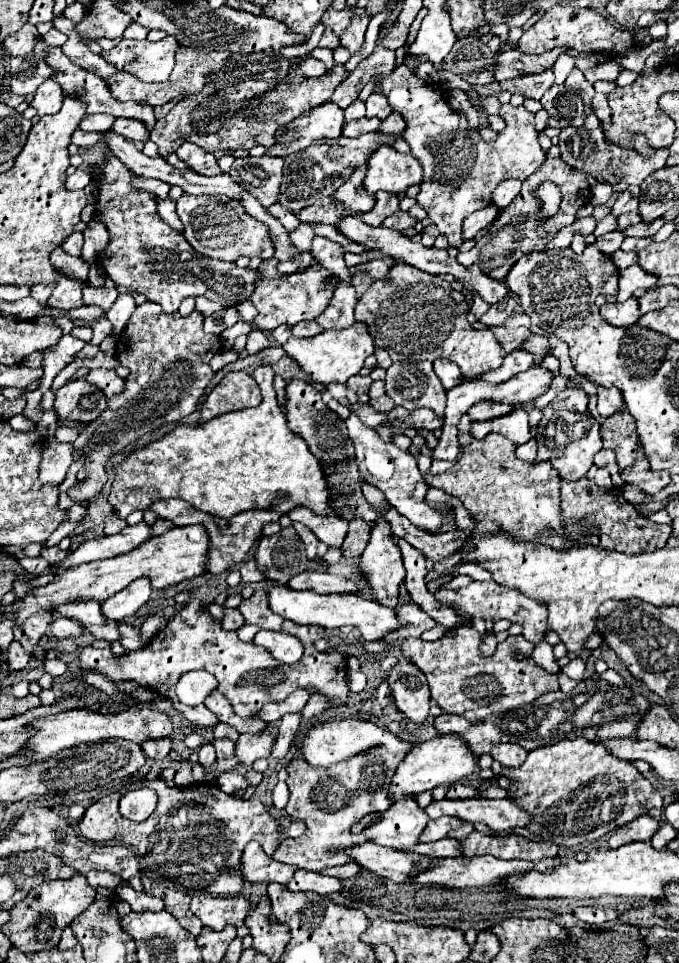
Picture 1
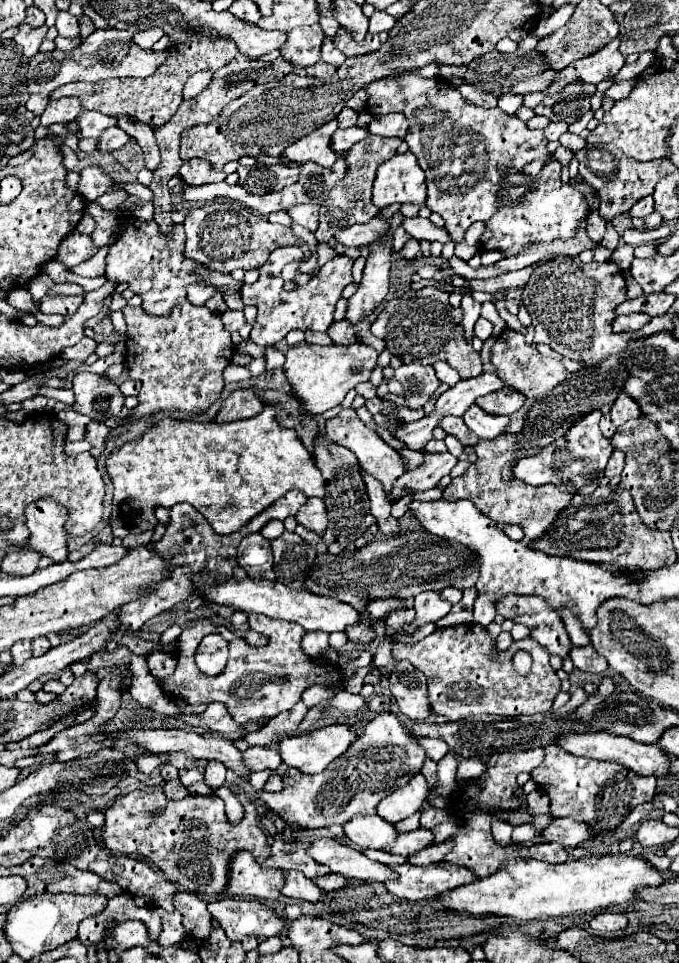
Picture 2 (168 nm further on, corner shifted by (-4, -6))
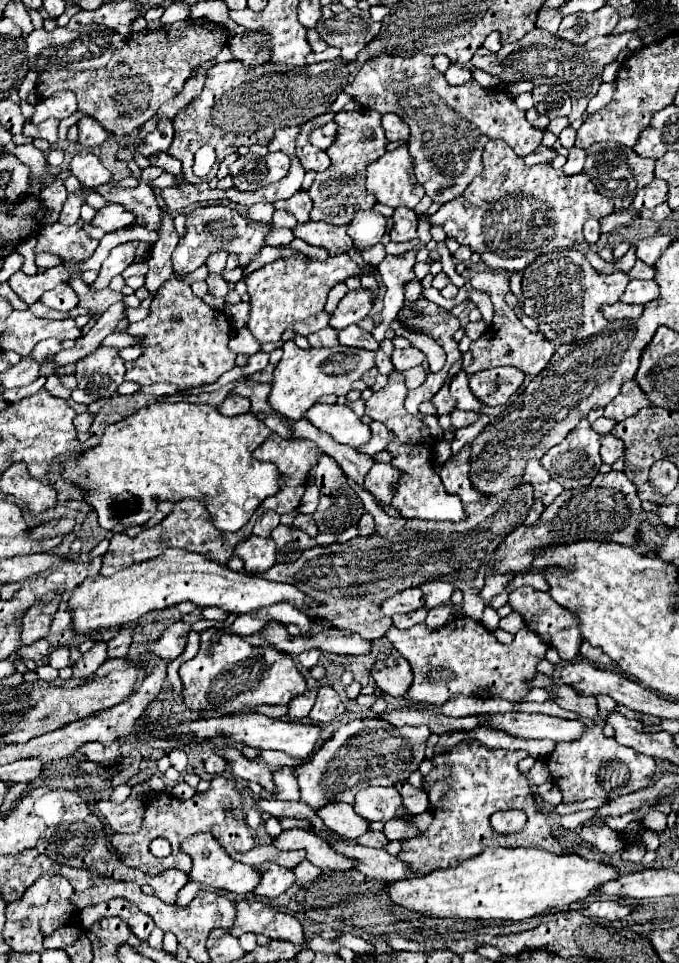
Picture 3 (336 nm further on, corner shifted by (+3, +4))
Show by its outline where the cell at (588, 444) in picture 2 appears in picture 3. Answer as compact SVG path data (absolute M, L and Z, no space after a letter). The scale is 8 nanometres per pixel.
M581 419L579 425L557 445L553 447L543 459L543 467L559 481L565 489L581 489L591 485L591 481L597 477L599 467L601 467L601 457L599 457L599 435L591 429L587 419Z

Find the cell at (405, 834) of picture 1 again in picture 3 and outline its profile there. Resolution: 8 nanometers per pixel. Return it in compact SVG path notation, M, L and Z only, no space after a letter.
M329 803L321 809L317 809L317 817L335 833L347 837L347 839L357 839L359 835L367 833L369 823L359 817L349 803Z

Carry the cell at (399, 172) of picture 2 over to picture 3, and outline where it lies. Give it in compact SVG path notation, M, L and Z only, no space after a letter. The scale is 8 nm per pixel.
M401 145L395 151L387 151L367 169L367 191L373 193L379 203L393 209L415 209L425 191L413 179L411 165L413 163L409 159L407 145Z

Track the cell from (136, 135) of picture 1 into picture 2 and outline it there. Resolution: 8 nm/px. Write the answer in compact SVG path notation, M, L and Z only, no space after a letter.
M114 125L114 127L108 127L98 141L100 141L98 145L100 151L114 151L114 149L124 147L128 141L132 141L132 137Z

